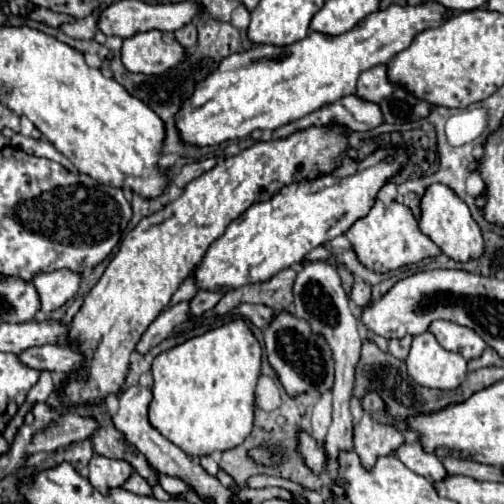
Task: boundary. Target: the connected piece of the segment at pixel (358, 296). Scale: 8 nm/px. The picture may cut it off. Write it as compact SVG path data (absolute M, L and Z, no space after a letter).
M354 282L350 292L350 302L354 306L366 306L370 302L370 286L366 282Z

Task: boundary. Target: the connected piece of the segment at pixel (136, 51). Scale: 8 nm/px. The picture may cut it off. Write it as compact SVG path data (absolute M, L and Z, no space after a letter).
M150 30L126 38L122 44L122 64L130 72L164 74L172 66L184 62L186 50L176 42L174 32Z

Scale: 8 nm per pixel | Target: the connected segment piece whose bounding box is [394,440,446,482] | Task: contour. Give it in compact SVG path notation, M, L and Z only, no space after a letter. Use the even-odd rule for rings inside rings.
M416 440L416 442L404 442L394 454L396 454L396 458L398 458L402 464L406 464L412 472L424 476L424 478L430 480L430 482L436 482L436 480L446 478L446 470L444 470L444 466L440 464L438 456L426 452L418 440Z

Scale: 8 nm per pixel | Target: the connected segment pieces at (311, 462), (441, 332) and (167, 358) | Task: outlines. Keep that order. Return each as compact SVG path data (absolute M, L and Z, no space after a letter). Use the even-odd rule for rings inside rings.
M298 430L298 444L296 450L300 452L304 464L314 474L326 474L328 468L328 454L324 450L324 444L320 444L316 438L312 438L306 430Z
M436 320L430 324L428 332L434 334L434 338L440 342L442 348L446 348L450 352L462 352L462 356L466 360L478 358L482 354L482 350L486 348L486 342L474 330L454 324L454 322Z
M230 320L218 328L208 330L202 336L190 338L184 344L174 346L154 358L152 364L152 402L150 402L150 424L164 434L170 442L180 446L190 458L202 458L212 452L224 452L236 448L252 430L254 418L254 388L260 378L262 350L258 340L252 336L244 320Z

